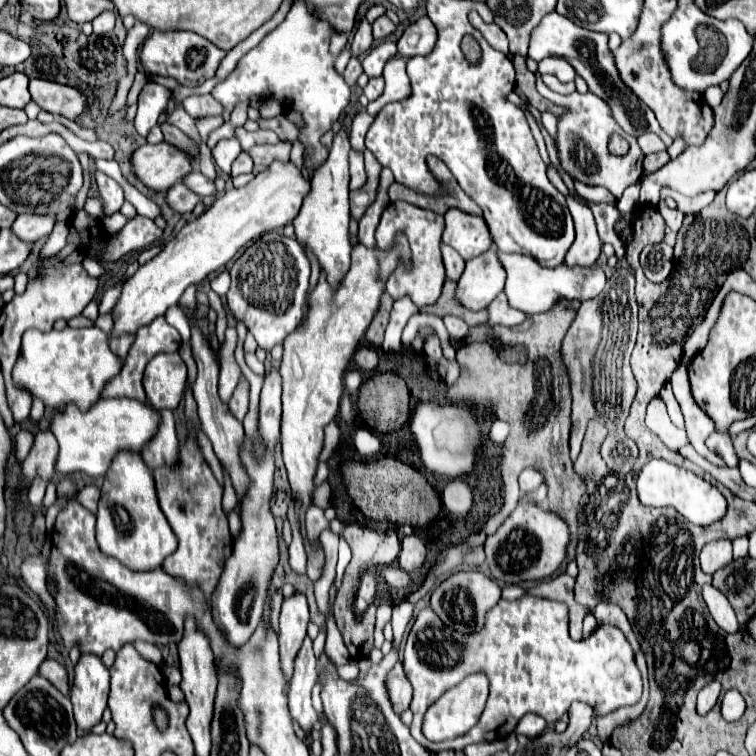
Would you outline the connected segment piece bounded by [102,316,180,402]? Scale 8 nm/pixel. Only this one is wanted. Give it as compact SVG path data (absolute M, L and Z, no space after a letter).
M164 316L156 318L148 326L140 328L136 332L136 340L130 346L130 352L128 352L128 356L124 360L124 366L122 366L120 374L116 374L116 378L112 378L112 382L108 382L108 386L104 386L104 394L102 396L104 398L126 396L126 398L134 398L134 400L140 400L140 402L148 402L146 394L144 394L144 388L142 388L142 374L144 374L146 364L150 362L152 356L156 356L160 352L176 352L178 348L180 348L180 334L166 322Z

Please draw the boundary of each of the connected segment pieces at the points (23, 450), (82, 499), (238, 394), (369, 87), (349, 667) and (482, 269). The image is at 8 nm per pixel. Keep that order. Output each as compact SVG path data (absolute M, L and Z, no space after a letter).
M22 428L16 436L14 436L14 456L16 456L16 462L22 462L30 448L32 448L32 440L34 440L34 434L26 428Z
M86 486L76 494L76 502L80 502L84 508L88 508L92 512L96 512L98 498L100 498L100 488L96 488L96 486Z
M246 382L238 384L238 388L234 390L228 406L236 414L238 420L242 420L246 416L246 410L248 410L248 386L246 386Z
M382 76L380 78L370 78L368 84L364 86L364 94L366 94L368 100L376 100L382 94L382 90L384 90L384 78Z
M350 660L348 664L342 665L338 668L338 675L344 680L355 680L358 676L359 668L357 660Z
M494 250L466 262L464 274L456 282L456 300L468 310L484 310L502 290L506 272Z

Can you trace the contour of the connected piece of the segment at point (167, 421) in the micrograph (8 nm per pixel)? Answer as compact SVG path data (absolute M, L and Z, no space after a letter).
M158 410L158 414L160 426L152 436L152 442L148 442L148 446L144 446L144 450L140 452L150 468L158 468L164 464L172 466L178 462L178 438L174 430L174 416L170 410Z

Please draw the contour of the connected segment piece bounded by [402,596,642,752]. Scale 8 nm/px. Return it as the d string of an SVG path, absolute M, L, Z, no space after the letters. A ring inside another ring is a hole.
M522 596L512 602L500 600L498 606L488 610L488 614L486 614L486 630L480 630L480 632L468 634L468 636L456 636L448 626L444 626L444 622L440 622L440 618L436 616L436 612L430 606L420 610L420 614L408 634L404 654L402 654L402 664L404 664L404 672L410 680L410 684L414 688L414 698L410 704L414 720L412 720L410 732L412 732L412 738L430 752L462 750L468 744L502 740L516 728L520 718L528 712L534 712L534 714L542 716L548 724L554 724L556 720L562 718L562 714L568 712L568 708L574 700L584 700L584 702L592 704L594 717L596 717L608 714L620 706L636 704L642 696L642 678L634 664L632 648L630 648L626 636L618 628L600 626L600 628L596 628L596 632L590 638L574 642L568 636L568 606L564 602L536 598L536 596ZM476 672L486 672L486 676L490 680L490 696L488 696L486 708L478 720L478 724L468 734L464 734L456 740L428 742L422 734L422 720L424 720L424 712L428 710L428 706L432 702L436 702L436 698L440 698L440 694L444 694L444 690L456 686L468 674L476 674Z

